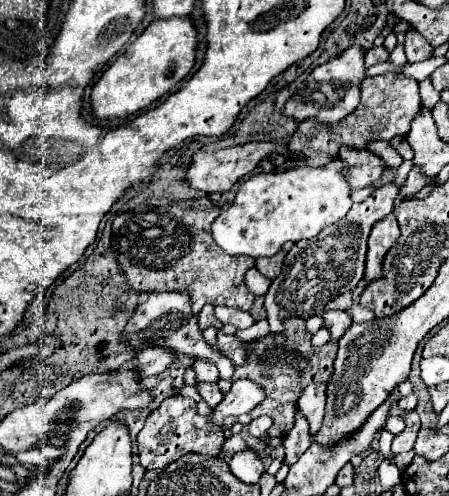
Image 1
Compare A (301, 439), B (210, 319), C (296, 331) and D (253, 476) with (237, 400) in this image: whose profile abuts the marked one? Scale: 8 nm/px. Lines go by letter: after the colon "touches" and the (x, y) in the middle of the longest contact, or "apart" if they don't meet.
A: apart
B: apart
C: touches (255, 383)
D: apart

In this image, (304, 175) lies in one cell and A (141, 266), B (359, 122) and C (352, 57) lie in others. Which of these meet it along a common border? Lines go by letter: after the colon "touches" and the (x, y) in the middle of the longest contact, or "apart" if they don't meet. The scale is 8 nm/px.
A: touches (223, 249)
B: touches (307, 165)
C: apart

